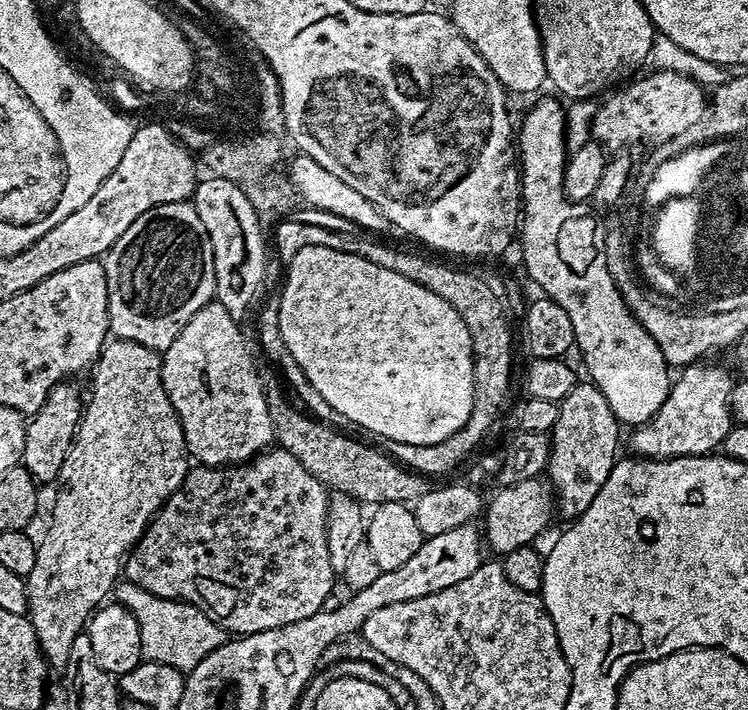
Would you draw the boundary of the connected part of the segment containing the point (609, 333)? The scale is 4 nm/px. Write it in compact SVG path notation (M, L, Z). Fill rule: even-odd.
M556 100L538 101L525 114L524 125L518 128L518 200L522 205L518 248L520 244L524 251L524 268L529 278L545 297L569 314L576 335L575 347L584 355L591 383L602 390L621 425L639 426L651 421L668 396L670 365L615 288L606 264L605 225L588 213L587 203L577 202L566 194L564 108Z

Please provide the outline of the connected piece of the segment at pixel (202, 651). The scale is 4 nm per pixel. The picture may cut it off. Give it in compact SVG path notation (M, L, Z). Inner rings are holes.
M121 583L114 592L115 599L134 614L142 642L140 650L144 660L153 660L159 664L169 664L181 670L191 670L202 662L213 650L225 643L226 633L211 616L191 604L182 604L179 600L163 600L150 594L137 584Z

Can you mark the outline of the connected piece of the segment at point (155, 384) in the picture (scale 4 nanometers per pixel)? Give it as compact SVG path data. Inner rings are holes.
M112 338L105 343L94 366L96 374L92 378L92 397L89 400L87 397L83 405L76 437L70 446L70 454L66 454L66 462L62 462L58 477L60 489L56 492L56 505L52 508L48 540L39 541L34 570L30 570L26 578L26 615L34 626L45 659L53 669L69 667L74 638L85 631L92 613L109 599L121 579L128 553L136 547L148 529L148 523L177 492L188 473L188 444L184 440L180 419L176 417L174 406L164 389L161 365L162 356L157 349Z

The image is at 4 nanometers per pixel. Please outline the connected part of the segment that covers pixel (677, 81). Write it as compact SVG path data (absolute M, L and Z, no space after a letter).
M652 70L649 76L643 76L617 87L607 97L609 100L597 110L596 117L592 120L592 132L601 145L613 144L613 149L620 150L625 146L632 146L628 144L634 144L638 140L664 144L671 136L679 134L680 116L694 115L696 107L706 95L701 85L677 72Z

